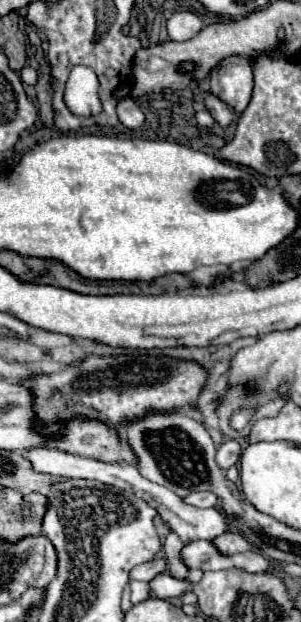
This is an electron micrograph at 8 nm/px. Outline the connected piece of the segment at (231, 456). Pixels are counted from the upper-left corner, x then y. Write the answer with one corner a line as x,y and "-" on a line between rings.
225,441
221,443
219,451
217,451
217,465
227,471
229,467
233,467
239,461
241,455
241,445
237,441

